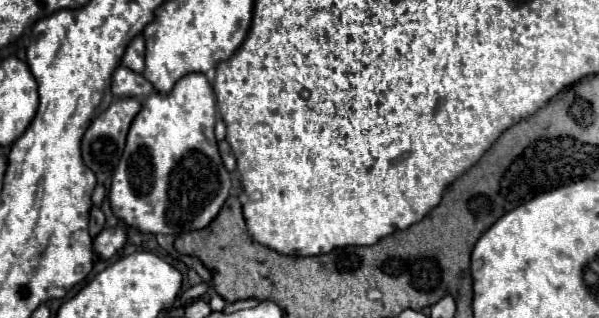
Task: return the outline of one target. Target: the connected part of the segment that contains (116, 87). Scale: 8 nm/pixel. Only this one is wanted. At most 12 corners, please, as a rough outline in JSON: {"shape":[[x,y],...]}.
{"shape":[[120,65],[112,75],[114,97],[146,99],[154,91],[142,73]]}

